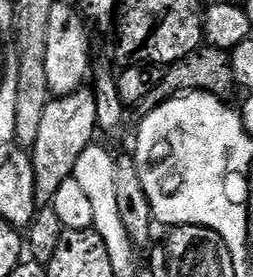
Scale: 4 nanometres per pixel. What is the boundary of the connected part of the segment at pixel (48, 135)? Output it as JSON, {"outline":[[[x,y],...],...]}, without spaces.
{"outline":[[[81,89],[49,99],[44,110],[38,132],[38,141],[30,148],[34,177],[36,178],[36,201],[40,205],[51,204],[54,193],[62,186],[62,181],[72,178],[74,165],[78,165],[78,157],[93,146],[95,135],[98,135],[98,105],[96,93],[92,89]]]}

